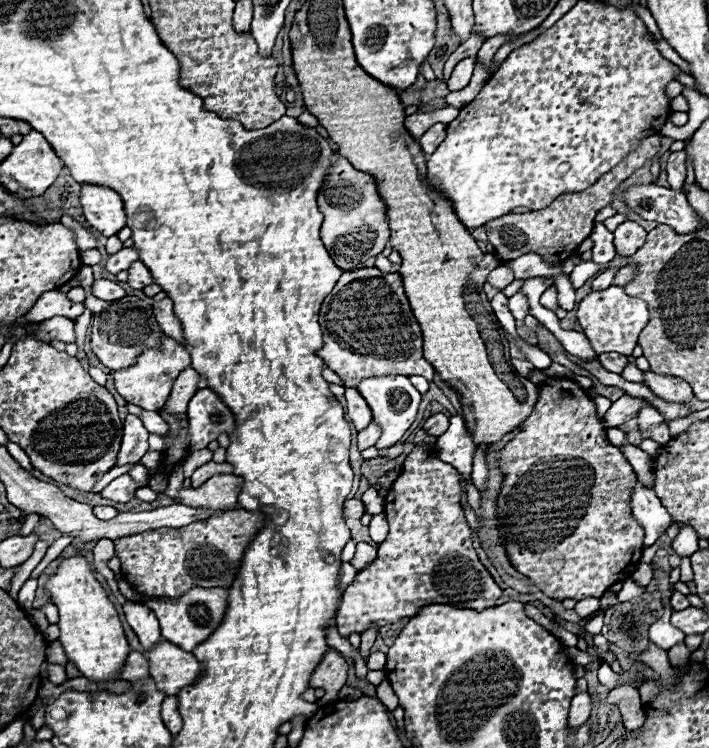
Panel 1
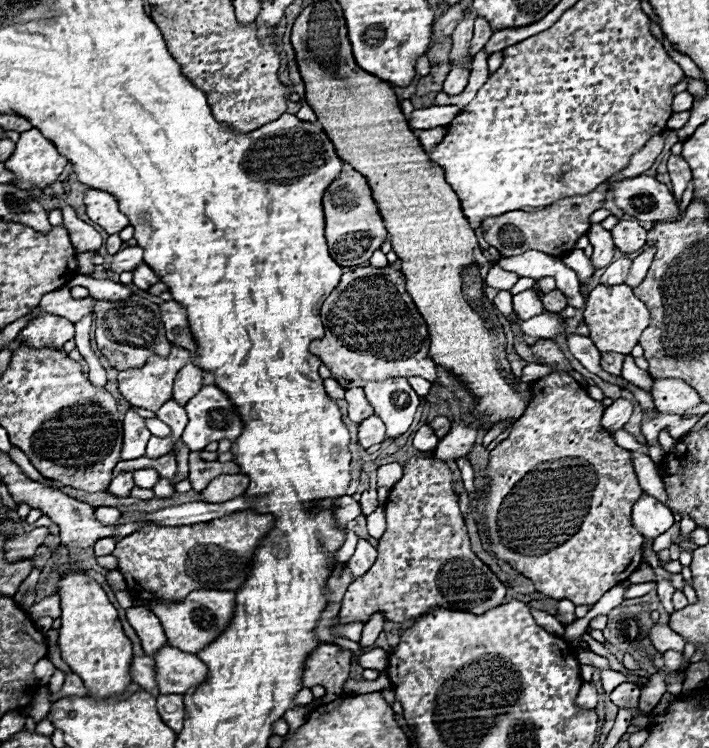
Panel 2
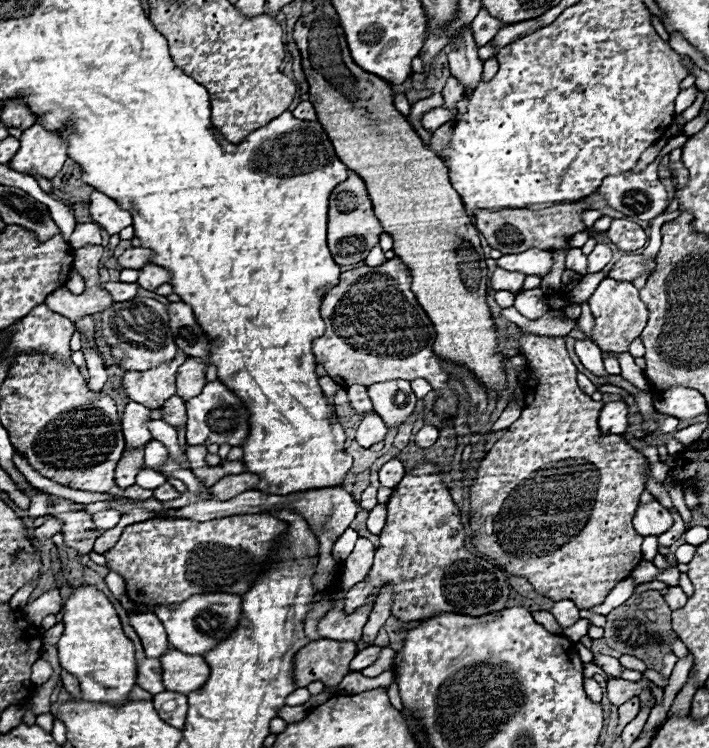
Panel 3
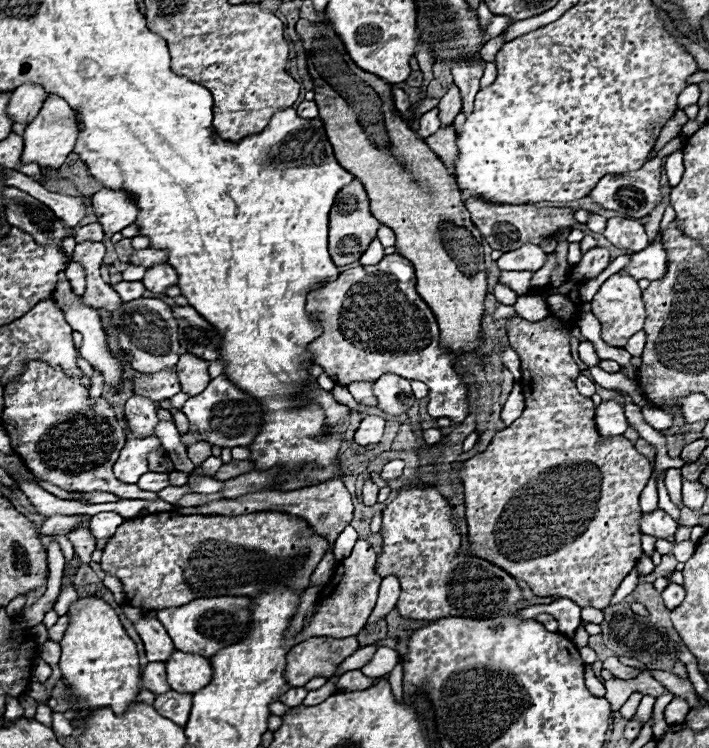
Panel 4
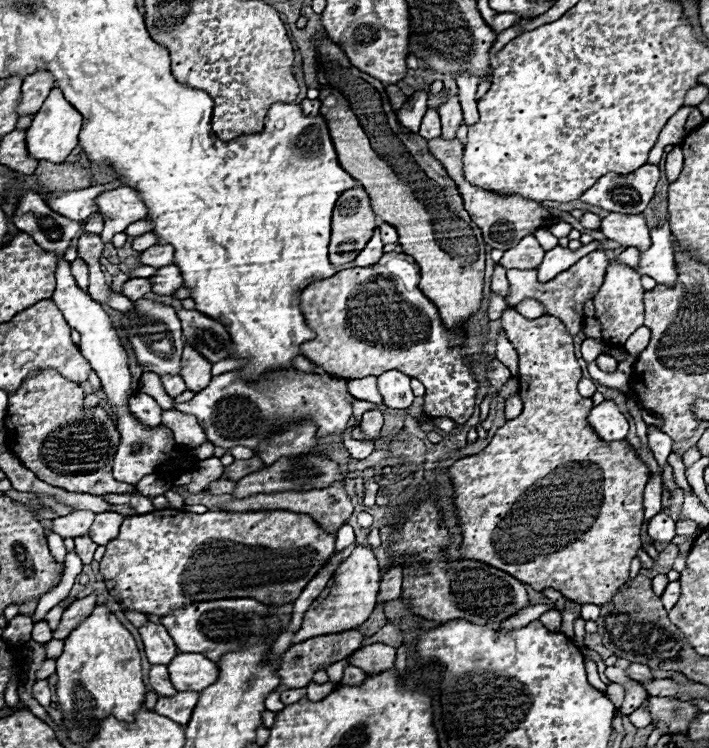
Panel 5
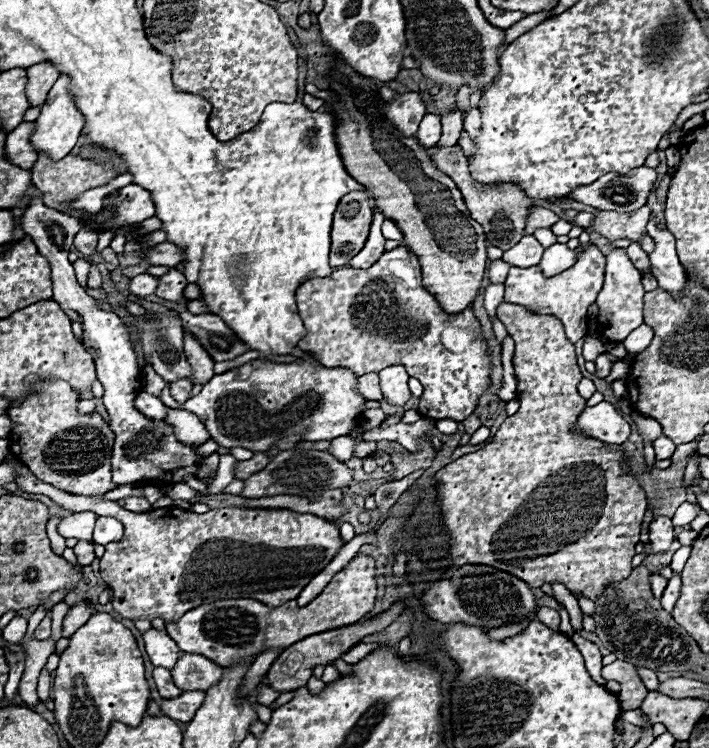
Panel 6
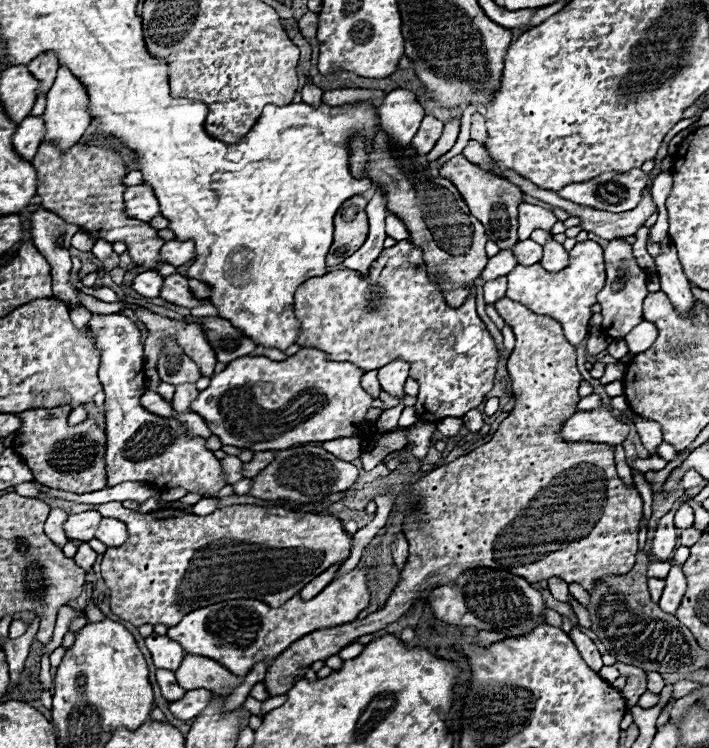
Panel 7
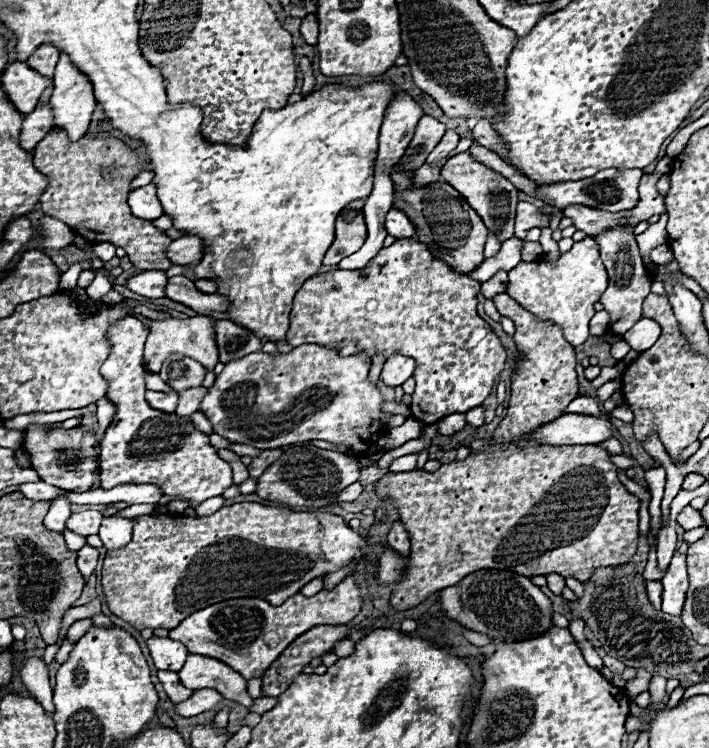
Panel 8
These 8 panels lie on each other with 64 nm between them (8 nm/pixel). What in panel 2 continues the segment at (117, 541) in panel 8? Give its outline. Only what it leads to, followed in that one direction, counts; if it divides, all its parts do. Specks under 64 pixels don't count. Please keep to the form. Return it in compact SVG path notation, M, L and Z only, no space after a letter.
M100 506L94 510L94 516L104 524L112 524L122 516L122 512L118 508L112 508L112 506Z

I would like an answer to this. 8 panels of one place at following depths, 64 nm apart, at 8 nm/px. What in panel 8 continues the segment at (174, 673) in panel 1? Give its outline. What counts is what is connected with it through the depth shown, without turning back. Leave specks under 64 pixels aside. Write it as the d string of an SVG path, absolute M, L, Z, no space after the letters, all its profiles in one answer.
M188 654L186 664L178 672L178 676L180 682L190 690L216 688L224 698L238 700L246 708L254 704L254 700L246 692L246 680L216 658Z

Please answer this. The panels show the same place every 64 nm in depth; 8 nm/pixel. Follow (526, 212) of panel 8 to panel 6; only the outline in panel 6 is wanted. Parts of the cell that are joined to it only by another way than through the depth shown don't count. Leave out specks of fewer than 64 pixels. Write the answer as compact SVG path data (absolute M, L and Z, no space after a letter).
M534 206L532 212L530 212L530 218L528 218L528 226L524 228L525 235L534 234L536 228L548 228L556 222L556 214L546 210L546 208L538 208Z

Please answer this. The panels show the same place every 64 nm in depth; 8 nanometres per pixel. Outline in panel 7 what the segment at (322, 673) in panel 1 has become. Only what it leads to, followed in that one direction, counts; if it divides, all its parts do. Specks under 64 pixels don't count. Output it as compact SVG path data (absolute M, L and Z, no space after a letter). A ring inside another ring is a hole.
M508 298L498 300L494 306L516 336L516 348L508 358L508 372L516 400L514 410L498 426L490 442L478 446L466 456L456 458L450 464L436 468L434 472L412 484L412 494L420 496L420 508L416 512L410 512L404 520L404 534L410 544L410 556L404 570L400 572L402 580L396 586L394 594L388 598L382 610L366 616L364 620L356 620L336 628L322 628L296 640L296 644L290 644L266 672L264 684L272 696L286 694L298 680L302 680L306 676L302 668L306 670L318 660L336 656L344 646L356 642L360 636L374 634L396 622L414 604L420 592L456 580L456 576L460 576L466 568L502 568L526 578L530 584L538 584L556 576L568 584L580 584L590 594L602 578L624 576L632 570L634 556L638 552L638 530L642 520L640 492L636 490L636 486L626 486L618 478L614 464L614 446L592 442L566 442L560 436L562 424L578 410L576 406L580 402L578 384L582 382L582 376L576 368L574 346L568 344L556 320L548 316L536 316L534 312L528 312L528 308L524 308L522 304L516 304ZM548 552L550 558L520 560L520 556L536 556Z

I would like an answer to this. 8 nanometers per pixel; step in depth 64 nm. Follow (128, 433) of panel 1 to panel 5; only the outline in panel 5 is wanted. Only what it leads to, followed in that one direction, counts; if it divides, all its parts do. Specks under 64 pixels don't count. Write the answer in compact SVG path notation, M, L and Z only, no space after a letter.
M138 392L136 396L132 396L132 398L128 400L128 408L130 408L132 416L134 416L140 424L144 424L144 426L148 426L148 428L154 428L154 426L160 424L162 408L156 404L156 400L154 400L152 396Z

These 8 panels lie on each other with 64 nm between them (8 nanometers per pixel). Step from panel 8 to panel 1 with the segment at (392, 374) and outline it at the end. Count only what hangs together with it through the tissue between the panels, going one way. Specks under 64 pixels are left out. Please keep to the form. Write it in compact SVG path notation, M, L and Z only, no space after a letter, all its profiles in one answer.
M374 376L374 378L364 378L360 380L360 384L356 386L356 390L362 394L362 398L368 402L370 410L372 410L372 418L378 424L378 428L382 430L376 448L390 448L394 446L404 432L410 428L410 424L416 418L418 412L418 404L422 400L422 394L408 382L406 376Z

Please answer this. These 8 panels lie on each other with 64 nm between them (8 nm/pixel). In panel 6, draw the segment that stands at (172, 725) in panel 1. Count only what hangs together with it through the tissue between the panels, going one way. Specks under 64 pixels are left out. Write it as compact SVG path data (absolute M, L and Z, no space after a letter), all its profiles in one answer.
M192 690L192 692L182 692L178 698L170 698L170 700L162 700L160 704L160 712L172 720L178 722L190 722L194 712L200 708L204 700L204 692L202 690Z

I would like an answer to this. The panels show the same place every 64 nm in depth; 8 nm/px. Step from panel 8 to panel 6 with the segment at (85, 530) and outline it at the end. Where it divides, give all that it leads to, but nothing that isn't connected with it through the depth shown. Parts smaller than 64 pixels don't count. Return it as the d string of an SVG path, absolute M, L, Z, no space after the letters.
M74 512L60 520L58 532L64 538L76 538L76 540L92 540L92 528L96 524L94 512Z

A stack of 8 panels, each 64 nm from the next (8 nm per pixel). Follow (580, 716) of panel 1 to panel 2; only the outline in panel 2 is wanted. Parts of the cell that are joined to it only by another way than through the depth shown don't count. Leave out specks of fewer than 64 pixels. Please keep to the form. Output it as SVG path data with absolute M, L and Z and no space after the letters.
M590 682L582 684L580 694L576 696L576 706L578 706L578 708L584 708L584 710L592 710L592 708L596 708L596 702L598 702L598 692L596 692L596 688L594 688Z

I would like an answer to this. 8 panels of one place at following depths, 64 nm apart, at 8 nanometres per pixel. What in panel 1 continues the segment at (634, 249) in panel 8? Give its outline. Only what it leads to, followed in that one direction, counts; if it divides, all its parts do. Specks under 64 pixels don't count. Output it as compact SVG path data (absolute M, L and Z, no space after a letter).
M612 286L600 292L592 292L584 300L580 300L576 308L576 320L584 328L584 334L596 354L620 352L624 356L630 356L638 342L640 330L644 328L644 324L648 324L648 306L644 300L628 296L624 288Z

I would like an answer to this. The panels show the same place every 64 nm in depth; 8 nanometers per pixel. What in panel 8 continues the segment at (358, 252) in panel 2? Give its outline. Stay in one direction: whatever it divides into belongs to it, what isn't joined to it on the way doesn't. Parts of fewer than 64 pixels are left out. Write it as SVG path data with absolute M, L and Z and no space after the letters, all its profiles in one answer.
M354 200L342 208L336 218L336 238L324 256L324 264L338 264L342 258L354 254L366 240L366 222L362 214L364 200Z

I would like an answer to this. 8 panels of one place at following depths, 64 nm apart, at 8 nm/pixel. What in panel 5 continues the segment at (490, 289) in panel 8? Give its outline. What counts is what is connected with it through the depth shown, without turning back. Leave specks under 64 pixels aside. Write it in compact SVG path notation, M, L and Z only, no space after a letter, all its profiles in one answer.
M490 294L490 304L488 304L488 316L490 320L498 320L502 316L502 312L508 308L508 304L504 302L504 298L500 298L498 294Z

